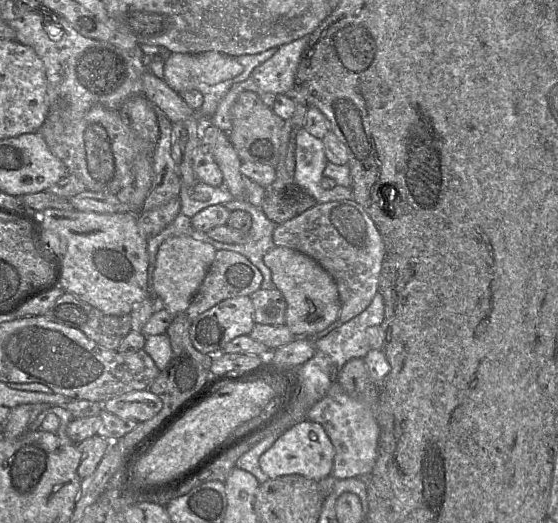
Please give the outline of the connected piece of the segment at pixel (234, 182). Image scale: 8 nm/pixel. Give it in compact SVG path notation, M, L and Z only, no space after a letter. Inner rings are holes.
M222 132L218 136L213 155L222 172L225 187L234 199L244 200L245 187L240 169L242 160L232 145L228 133Z

